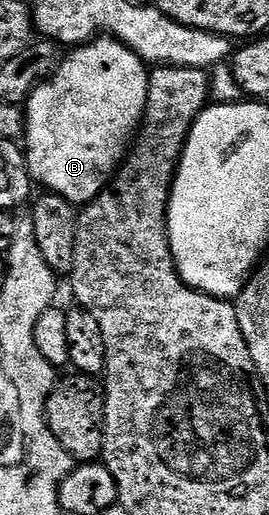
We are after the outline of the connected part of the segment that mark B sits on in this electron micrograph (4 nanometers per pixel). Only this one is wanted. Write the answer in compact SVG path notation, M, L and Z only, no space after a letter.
M110 35L97 37L93 41L88 41L86 45L72 48L68 53L71 54L68 57L66 54L60 60L59 64L55 66L55 72L46 81L42 81L25 102L25 152L27 154L27 171L31 174L32 182L36 186L44 185L42 188L46 192L61 195L70 205L82 207L90 203L113 180L117 167L123 164L129 152L129 146L132 144L139 126L143 124L143 112L147 106L149 69L133 50L125 47Z

